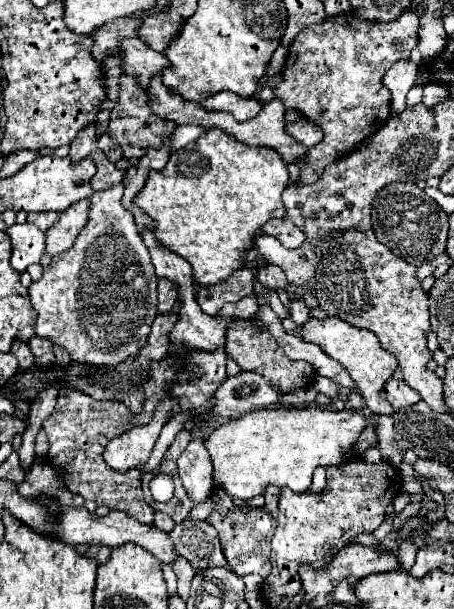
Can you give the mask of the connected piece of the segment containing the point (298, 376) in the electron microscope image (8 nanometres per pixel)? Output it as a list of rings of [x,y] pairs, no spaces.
[[[235,320],[229,328],[227,328],[227,336],[225,336],[225,350],[227,356],[233,358],[241,370],[245,372],[257,372],[263,374],[273,386],[279,386],[279,390],[283,390],[283,394],[299,390],[299,388],[309,388],[313,384],[315,378],[315,370],[311,364],[307,362],[295,362],[289,360],[275,344],[275,340],[271,338],[271,334],[267,330],[259,330],[259,326],[251,320],[247,322],[239,322]]]

